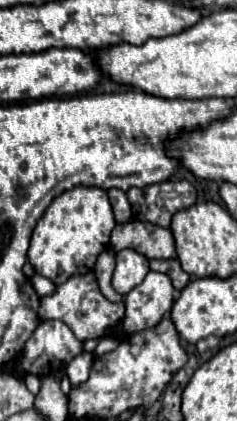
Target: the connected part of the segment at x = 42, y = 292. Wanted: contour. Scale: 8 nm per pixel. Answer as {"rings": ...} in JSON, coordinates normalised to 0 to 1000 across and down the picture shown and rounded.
{"rings":[[[148,651],[131,660],[131,670],[139,670],[139,684],[156,689],[165,703],[207,703],[207,698],[224,698],[224,689],[241,689],[241,679],[207,660],[190,660],[173,651]]]}

